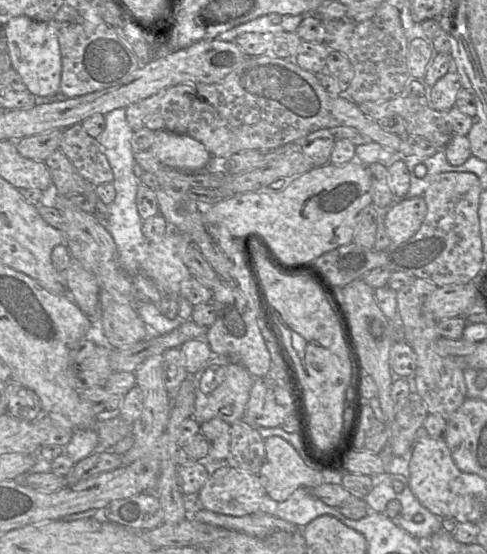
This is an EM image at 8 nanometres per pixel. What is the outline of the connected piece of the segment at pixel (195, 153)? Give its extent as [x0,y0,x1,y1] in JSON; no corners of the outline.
[150,130,212,172]

